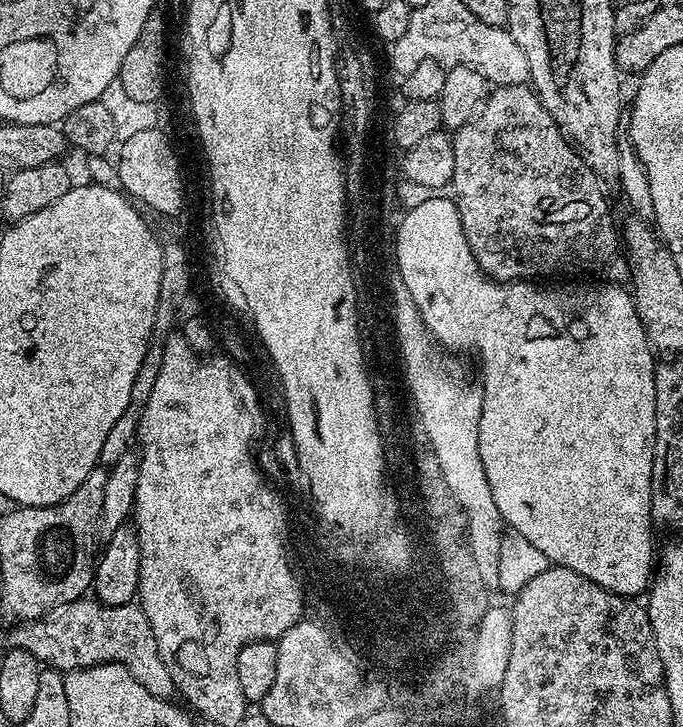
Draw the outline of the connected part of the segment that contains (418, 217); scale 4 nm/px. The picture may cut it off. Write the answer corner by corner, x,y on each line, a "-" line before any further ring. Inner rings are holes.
433,198
430,201
423,201
420,206
414,206
407,209
404,215
399,217
400,226
396,232
395,257
398,271
401,272
402,280
406,287
410,289
411,297
414,298
414,303
418,306
418,313
422,316
422,322
428,328
429,334
433,341
441,349
449,348
450,351
456,352
476,352
476,356
480,359
480,376
484,379
482,383
482,391
484,393
484,401
482,402
482,418
478,422
478,454
482,454
482,470
486,470
486,482
490,482
490,494
494,494
494,506
498,506
498,514
501,521
511,531
522,534
522,538
526,538
534,546
538,546
538,550
542,550
542,554
546,554
546,558
557,568
569,568
578,574
582,574
586,578
590,578
590,582
598,582
598,586
602,586
606,590
610,590
619,596
627,596
636,598
647,593
650,587
650,581
654,576
654,548
652,552
652,532
654,533
654,525
652,523
652,467
654,466
654,430
656,429
656,407
654,406
654,378
656,377
657,361
652,360
654,357
654,349
648,343
648,336
644,333
642,322
636,313
636,302
632,298
631,291
627,287
619,284
609,284
601,282
601,284
572,284
569,288
539,288
539,283
536,282
501,282
498,280
489,280
484,272
478,266
478,262
474,258
474,254
470,250
470,242
466,242
466,234
462,230
462,222
458,218
458,210
456,209
455,200
447,200
446,198

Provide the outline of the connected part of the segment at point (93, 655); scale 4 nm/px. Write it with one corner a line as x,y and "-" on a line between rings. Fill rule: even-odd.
81,598
70,603
62,603
51,608
44,616
36,620
21,621
8,634
9,647
26,649
34,654
41,664
56,669
64,674
82,668
92,668
102,664
123,664
131,676
146,687
155,697
171,699
175,695
175,684
169,676
161,655
158,654
157,639
150,628
149,619
137,603
126,606
106,607
92,598

